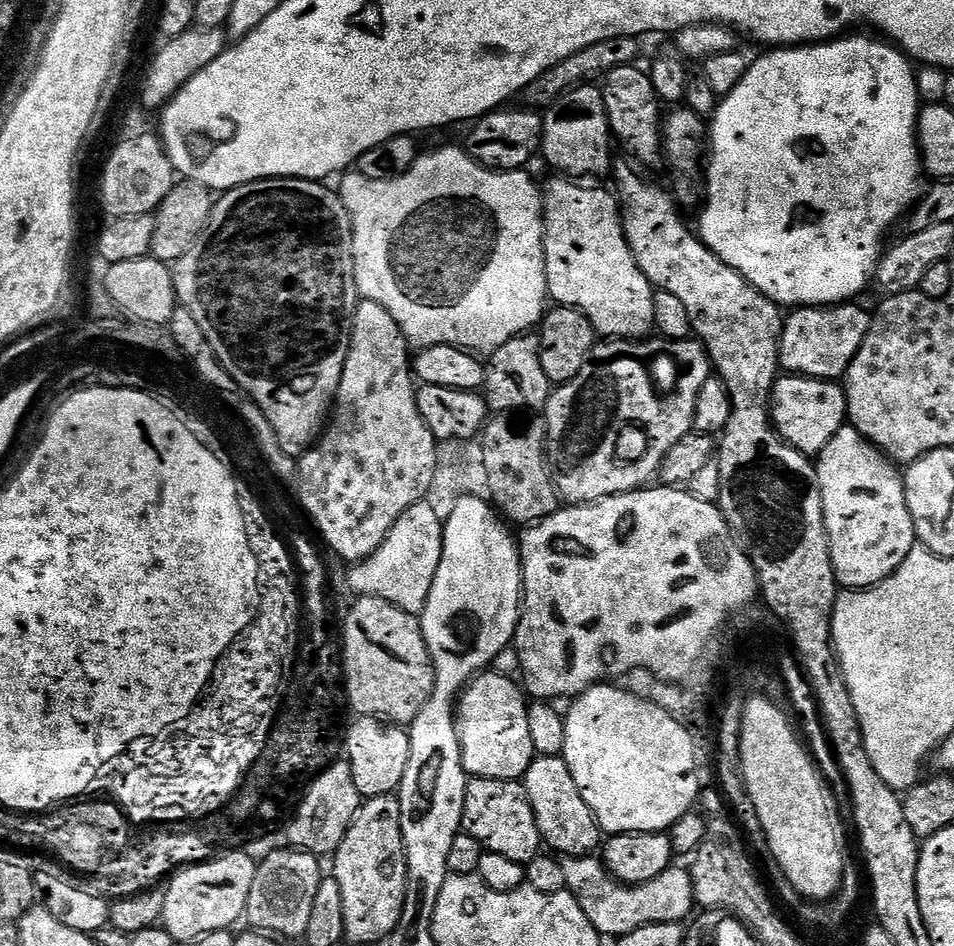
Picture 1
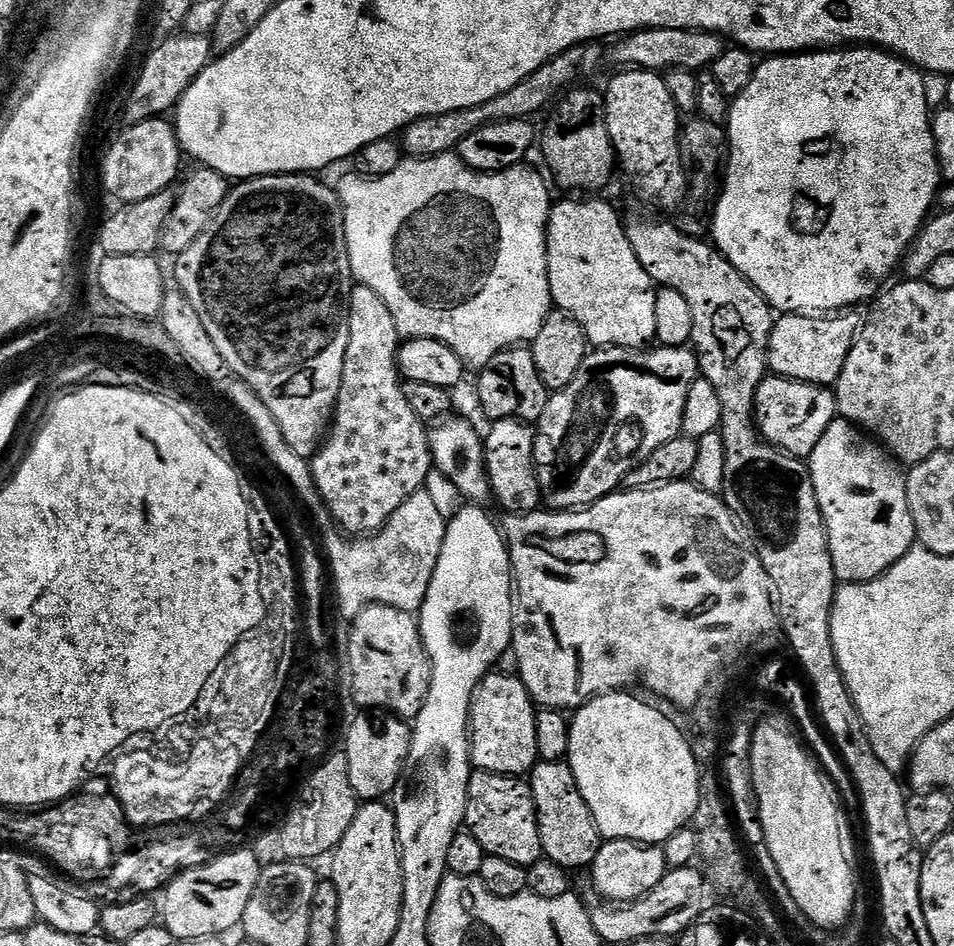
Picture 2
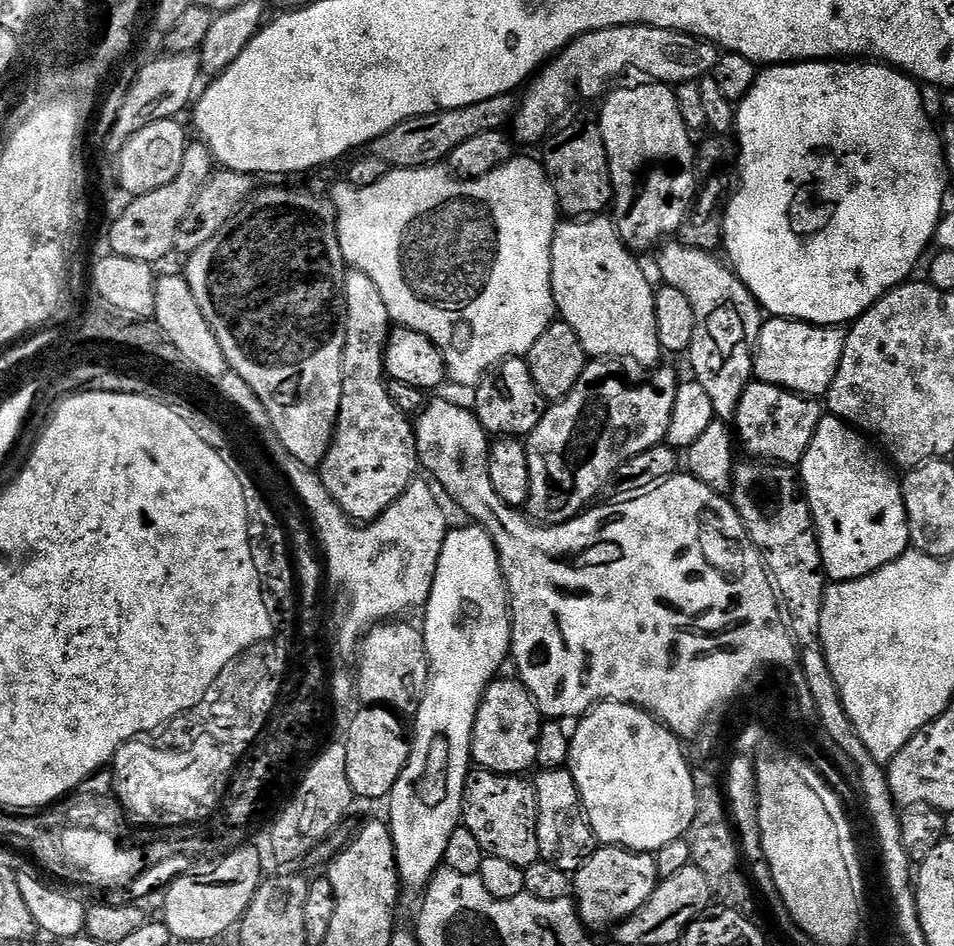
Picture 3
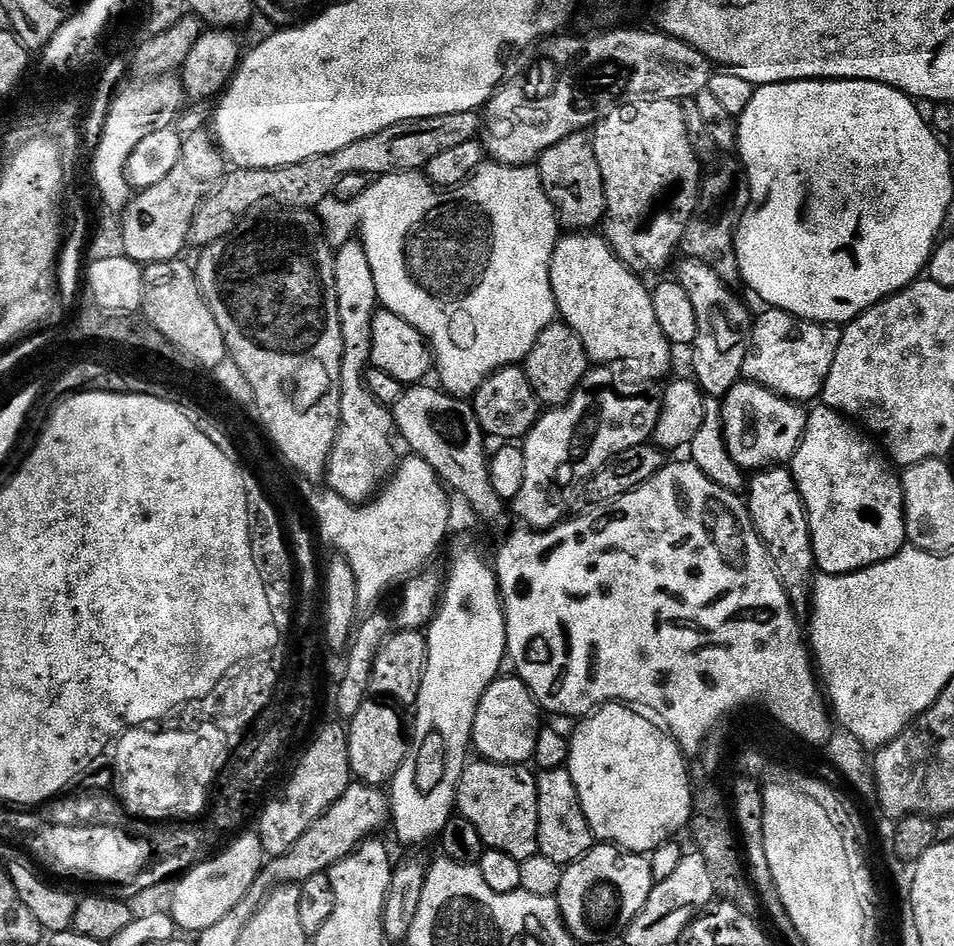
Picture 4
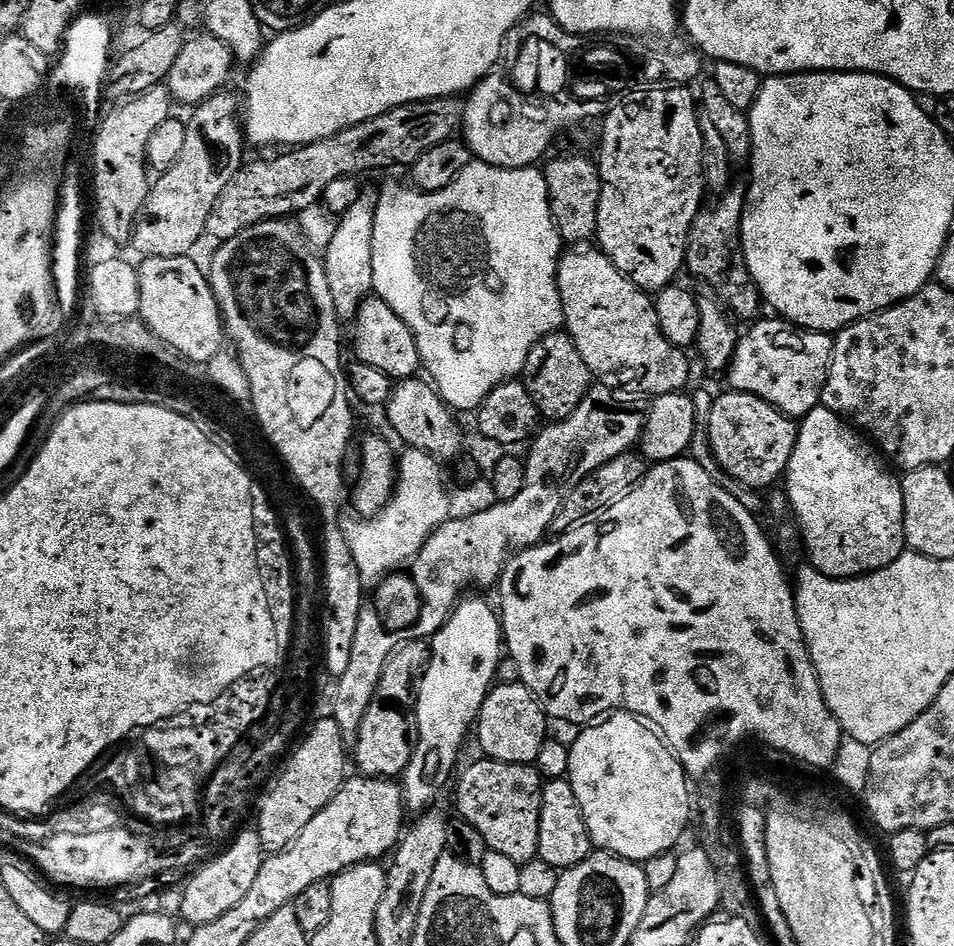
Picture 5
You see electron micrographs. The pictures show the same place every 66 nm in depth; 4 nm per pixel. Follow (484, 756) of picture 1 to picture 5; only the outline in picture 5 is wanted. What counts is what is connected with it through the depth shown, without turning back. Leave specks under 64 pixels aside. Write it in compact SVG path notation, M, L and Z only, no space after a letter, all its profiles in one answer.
M497 683L489 692L486 702L482 702L480 717L474 725L474 736L480 739L480 748L485 757L507 764L535 765L538 750L542 750L544 741L549 739L548 724L550 717L544 711L534 695L525 684Z

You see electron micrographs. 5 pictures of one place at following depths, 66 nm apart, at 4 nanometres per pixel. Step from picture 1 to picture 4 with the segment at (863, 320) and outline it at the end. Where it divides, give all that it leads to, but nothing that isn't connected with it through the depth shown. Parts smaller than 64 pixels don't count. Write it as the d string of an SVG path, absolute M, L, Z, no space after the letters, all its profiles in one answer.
M764 310L761 316L755 317L752 325L752 335L748 338L744 376L754 384L766 386L771 392L776 392L788 400L809 402L821 395L824 383L830 374L830 366L834 366L834 354L838 350L841 329L827 324L814 324L811 320L797 320L788 312Z

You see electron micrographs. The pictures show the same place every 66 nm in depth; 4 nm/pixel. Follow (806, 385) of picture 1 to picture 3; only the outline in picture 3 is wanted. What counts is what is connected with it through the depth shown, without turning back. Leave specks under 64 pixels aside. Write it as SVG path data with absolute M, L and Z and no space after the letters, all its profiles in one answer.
M753 382L742 390L742 398L738 398L734 436L739 447L744 447L752 455L749 457L757 461L796 466L806 454L814 430L818 430L818 422L825 414L819 399L800 396L773 384Z

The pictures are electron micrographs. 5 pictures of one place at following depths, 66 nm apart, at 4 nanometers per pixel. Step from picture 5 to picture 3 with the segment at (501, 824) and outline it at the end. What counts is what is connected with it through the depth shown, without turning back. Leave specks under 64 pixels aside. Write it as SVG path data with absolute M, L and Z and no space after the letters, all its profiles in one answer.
M483 770L469 771L468 781L464 783L464 811L462 813L463 827L478 838L485 854L506 858L506 862L514 862L519 868L529 868L538 859L538 834L536 833L536 789L531 779L523 775L503 776L500 772L485 772Z

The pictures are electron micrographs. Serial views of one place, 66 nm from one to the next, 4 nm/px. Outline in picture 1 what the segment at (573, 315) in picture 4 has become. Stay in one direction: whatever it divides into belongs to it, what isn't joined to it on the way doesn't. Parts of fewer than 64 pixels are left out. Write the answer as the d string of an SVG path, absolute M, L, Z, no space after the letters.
M556 178L543 189L544 197L544 269L548 295L557 305L576 308L592 323L601 337L639 340L656 327L652 283L642 274L624 233L624 218L617 197L604 188L587 188L587 183L572 178Z

